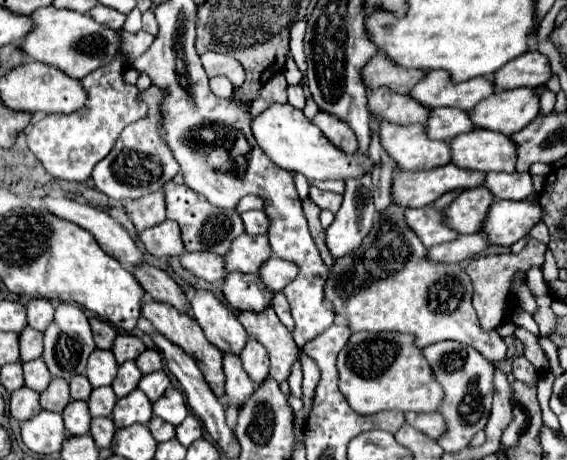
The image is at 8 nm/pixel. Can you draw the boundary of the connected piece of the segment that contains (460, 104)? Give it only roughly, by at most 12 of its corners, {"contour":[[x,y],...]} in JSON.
{"contour":[[432,70],[408,94],[426,108],[472,110],[496,88]]}

